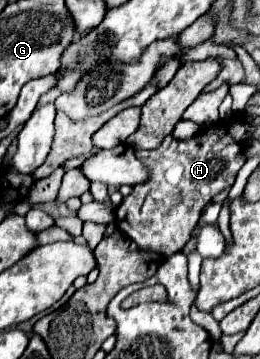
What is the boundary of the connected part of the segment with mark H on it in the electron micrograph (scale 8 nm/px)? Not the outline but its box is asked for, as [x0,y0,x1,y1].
[116,122,242,256]

